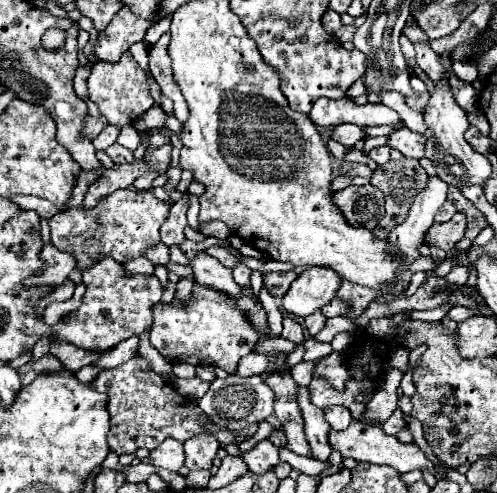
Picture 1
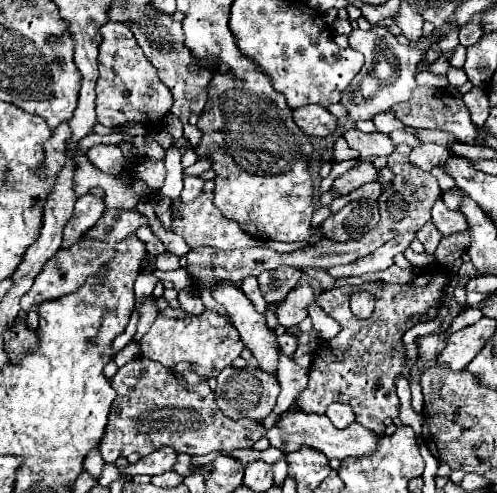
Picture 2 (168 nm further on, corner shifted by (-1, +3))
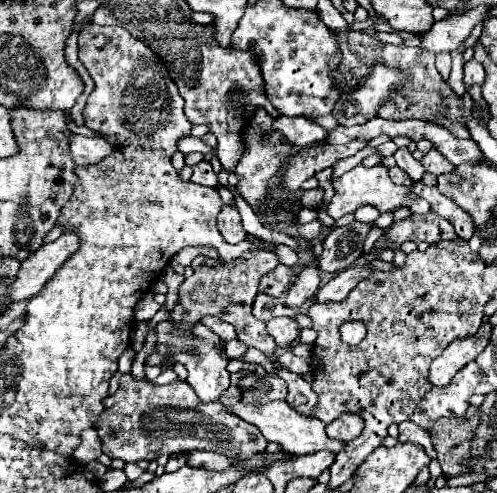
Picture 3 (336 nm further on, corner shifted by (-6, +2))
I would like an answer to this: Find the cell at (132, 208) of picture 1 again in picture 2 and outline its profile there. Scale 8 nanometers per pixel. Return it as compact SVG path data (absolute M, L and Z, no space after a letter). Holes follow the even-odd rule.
M107 209L101 219L85 231L85 235L71 247L61 247L55 257L51 257L41 273L37 275L37 281L33 283L33 287L29 289L29 293L25 293L21 297L21 309L23 311L29 311L33 303L41 303L45 299L57 299L65 293L75 293L85 281L89 275L95 275L103 263L111 261L111 257L117 253L115 251L115 245L121 243L125 237L133 235L139 227L143 225L149 225L149 219L135 211L135 209L129 209L129 211L123 211L123 209Z

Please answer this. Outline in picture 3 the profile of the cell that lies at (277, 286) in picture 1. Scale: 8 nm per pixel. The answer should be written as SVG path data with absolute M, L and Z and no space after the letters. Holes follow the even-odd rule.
M276 266L270 274L262 276L262 282L260 282L260 292L268 294L268 296L274 296L274 298L280 298L282 294L286 294L286 290L290 288L290 284L294 282L294 272L292 268L286 268L286 266Z

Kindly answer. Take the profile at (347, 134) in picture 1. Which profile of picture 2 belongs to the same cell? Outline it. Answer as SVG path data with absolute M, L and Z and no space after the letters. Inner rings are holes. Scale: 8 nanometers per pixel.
M349 129L343 133L343 139L351 149L357 149L363 157L389 157L395 149L391 139L383 133L363 133L359 129Z

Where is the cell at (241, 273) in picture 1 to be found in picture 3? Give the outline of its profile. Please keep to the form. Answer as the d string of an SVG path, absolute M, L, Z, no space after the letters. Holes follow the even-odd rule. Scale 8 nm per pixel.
M258 294L256 300L254 300L254 306L252 306L252 314L254 314L254 318L258 318L258 320L262 320L262 322L268 322L268 320L272 320L272 318L276 318L276 316L306 314L312 304L317 304L315 296L312 296L300 307L290 308L277 302L276 298L266 296L266 294Z

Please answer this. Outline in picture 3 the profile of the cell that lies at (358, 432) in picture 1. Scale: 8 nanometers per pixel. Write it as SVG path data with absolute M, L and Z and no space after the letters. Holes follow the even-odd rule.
M240 370L236 374L230 374L230 388L222 392L220 396L220 402L222 406L226 406L226 410L230 410L232 414L236 414L238 418L242 418L244 422L250 422L254 424L268 442L276 442L282 446L284 452L290 452L290 454L314 454L318 450L330 450L330 452L340 452L344 450L344 442L338 442L338 440L330 440L324 432L326 424L318 418L306 418L302 414L298 414L286 400L274 400L274 402L268 402L268 404L244 404L242 402L242 388L240 388L240 380L244 376L248 376L250 372L248 370Z

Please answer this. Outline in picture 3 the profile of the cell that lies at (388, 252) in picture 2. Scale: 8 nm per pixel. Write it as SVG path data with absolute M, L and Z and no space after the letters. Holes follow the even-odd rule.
M356 264L354 268L344 270L342 274L336 274L334 278L330 278L324 288L320 288L316 292L316 302L340 302L348 296L348 292L360 282L364 280L368 274L372 274L372 270L366 264Z

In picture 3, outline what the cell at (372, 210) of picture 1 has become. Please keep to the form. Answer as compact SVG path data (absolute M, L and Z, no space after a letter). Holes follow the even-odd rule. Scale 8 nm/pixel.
M352 222L350 226L336 228L324 240L324 250L318 260L318 268L324 274L338 274L346 268L356 266L362 256L362 244L372 226L364 222Z

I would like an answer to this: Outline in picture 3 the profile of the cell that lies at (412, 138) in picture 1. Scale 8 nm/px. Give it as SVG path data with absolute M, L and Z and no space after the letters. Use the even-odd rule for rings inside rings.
M430 150L424 158L422 158L422 166L426 168L426 172L434 174L434 176L440 176L440 174L448 174L450 170L454 170L456 166L446 162L446 158L442 154L438 154L438 150Z

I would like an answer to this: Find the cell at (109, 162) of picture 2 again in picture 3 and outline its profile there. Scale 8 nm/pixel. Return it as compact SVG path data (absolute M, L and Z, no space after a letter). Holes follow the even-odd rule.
M72 134L70 136L70 156L76 166L88 166L100 162L104 156L108 156L112 146L104 138L86 138Z

